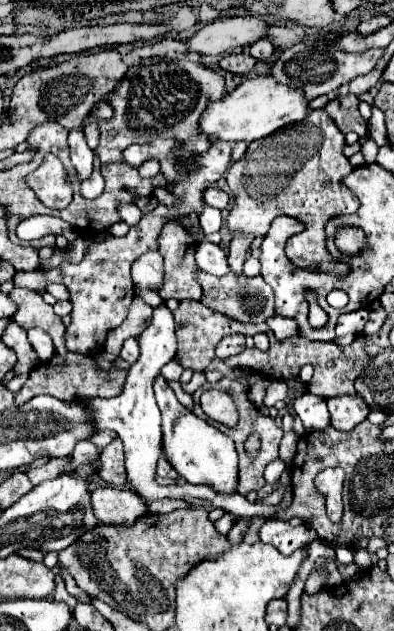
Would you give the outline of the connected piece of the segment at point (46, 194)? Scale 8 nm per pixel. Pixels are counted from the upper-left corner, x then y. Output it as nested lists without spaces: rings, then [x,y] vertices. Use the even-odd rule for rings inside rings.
[[[45,155],[41,165],[27,175],[25,183],[39,195],[39,201],[51,209],[63,209],[71,203],[71,187],[65,183],[63,163],[55,155]]]

